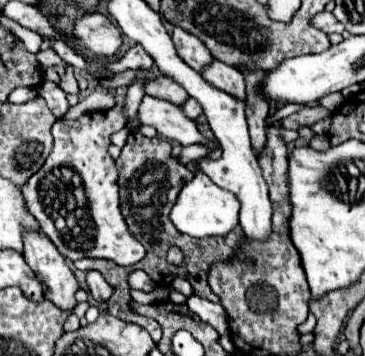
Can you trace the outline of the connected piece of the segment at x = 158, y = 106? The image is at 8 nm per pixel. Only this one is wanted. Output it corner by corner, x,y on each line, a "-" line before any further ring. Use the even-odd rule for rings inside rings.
145,95
139,105
139,117
143,125
155,127
159,131
159,137
163,139
177,141
183,147
199,143
209,151
219,149
217,141
209,141
199,133
195,121
187,119
187,115
183,115
183,109
179,105

